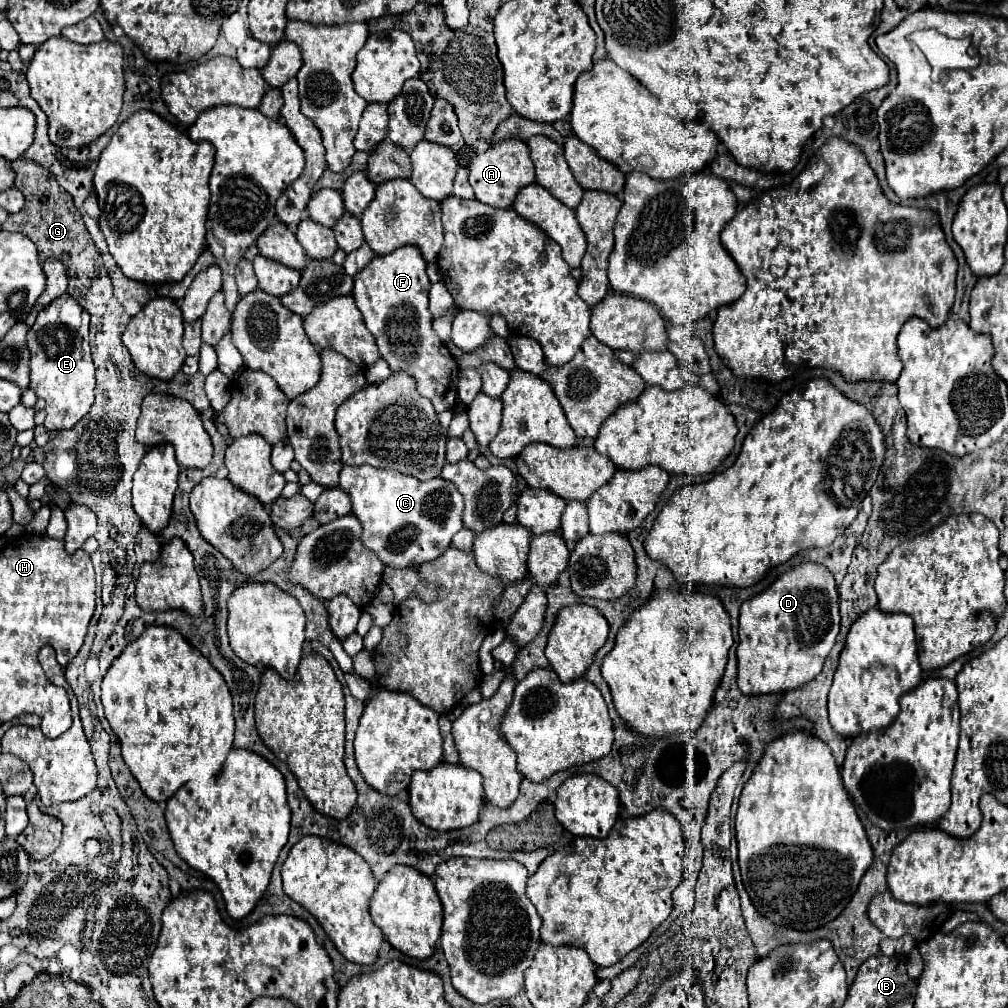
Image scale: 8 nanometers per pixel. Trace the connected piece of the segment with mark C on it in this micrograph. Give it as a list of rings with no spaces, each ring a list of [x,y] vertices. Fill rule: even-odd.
[[[342,465],[338,487],[352,497],[352,513],[362,523],[364,545],[386,565],[418,567],[438,559],[450,547],[452,537],[464,527],[462,495],[454,489],[454,483],[440,477],[418,481],[416,477],[392,469]]]

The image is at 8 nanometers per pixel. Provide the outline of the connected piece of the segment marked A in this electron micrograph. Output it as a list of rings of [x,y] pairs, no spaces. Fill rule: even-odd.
[[[508,137],[506,141],[498,141],[494,145],[490,145],[488,151],[478,153],[472,159],[468,171],[470,171],[470,185],[474,189],[476,199],[490,207],[510,207],[516,193],[522,187],[534,183],[534,179],[536,179],[528,145],[524,141],[518,141],[518,137],[516,139]]]

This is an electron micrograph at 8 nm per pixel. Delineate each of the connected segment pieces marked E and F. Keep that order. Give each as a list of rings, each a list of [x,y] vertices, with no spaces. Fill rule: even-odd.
[[[66,293],[52,301],[44,311],[38,313],[34,327],[28,331],[28,351],[30,351],[30,387],[40,399],[46,401],[44,429],[48,433],[72,429],[94,403],[94,363],[90,355],[88,339],[90,315]],[[62,307],[80,309],[76,327],[62,321]]]
[[[402,245],[388,255],[376,255],[374,261],[354,277],[352,295],[368,331],[376,339],[382,359],[386,359],[392,371],[408,371],[416,379],[418,393],[432,401],[436,413],[442,413],[456,403],[448,401],[448,393],[454,391],[458,365],[432,329],[428,291],[430,281],[420,249]]]

